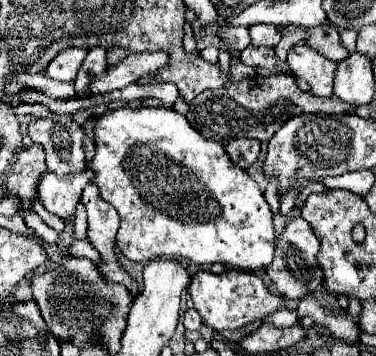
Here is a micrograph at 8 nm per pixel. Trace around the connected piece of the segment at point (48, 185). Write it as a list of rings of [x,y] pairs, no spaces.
[[[52,172],[44,174],[44,180],[40,180],[38,198],[42,206],[62,218],[64,222],[74,220],[76,206],[82,198],[82,190],[88,184],[88,172],[72,176],[72,180],[56,180]]]

